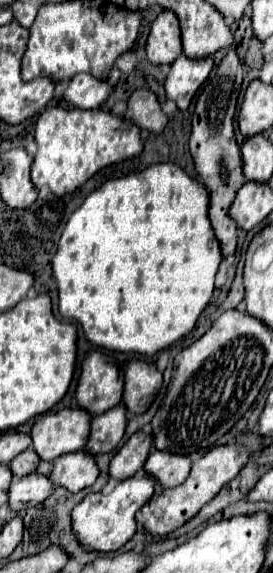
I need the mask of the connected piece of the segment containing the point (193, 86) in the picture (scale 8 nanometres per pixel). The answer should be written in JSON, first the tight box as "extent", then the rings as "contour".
{"extent":[165,54,213,110],"contour":[[[181,54],[173,64],[165,78],[165,94],[175,100],[179,110],[187,110],[191,98],[199,90],[199,86],[207,80],[213,68],[213,56],[203,58],[187,58]]]}

